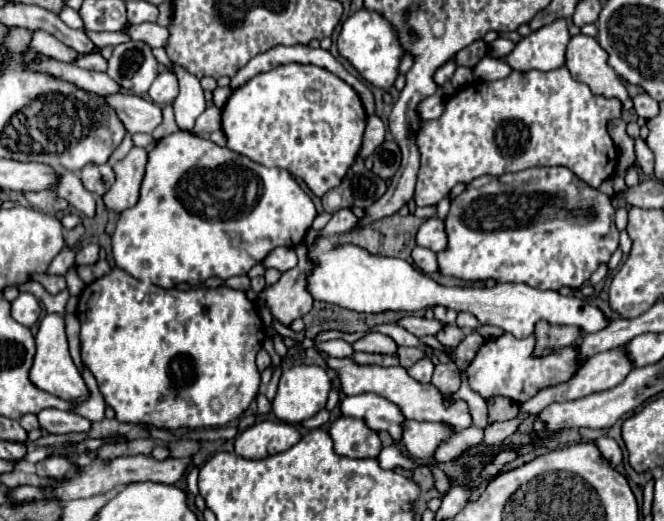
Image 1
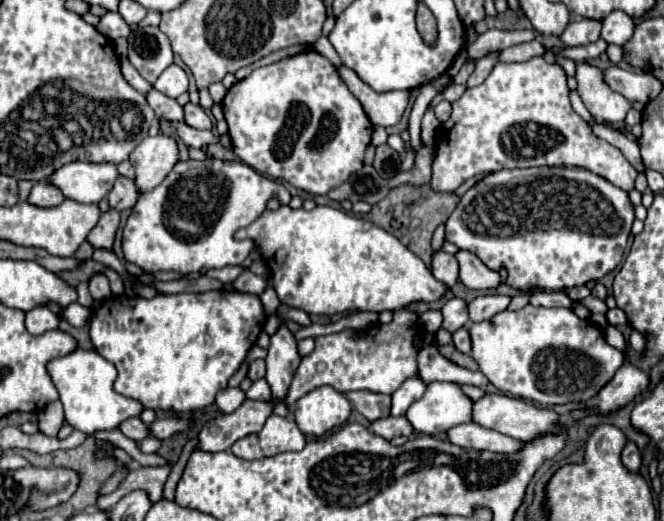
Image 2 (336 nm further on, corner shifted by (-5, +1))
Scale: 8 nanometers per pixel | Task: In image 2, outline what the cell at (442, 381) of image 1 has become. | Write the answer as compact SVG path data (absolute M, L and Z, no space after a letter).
M429 383L425 395L415 401L407 419L417 433L439 435L455 425L473 421L473 401L455 383Z

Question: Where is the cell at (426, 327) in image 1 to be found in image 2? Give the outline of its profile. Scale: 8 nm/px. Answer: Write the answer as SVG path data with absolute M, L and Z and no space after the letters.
M525 305L519 311L501 311L491 321L473 323L471 329L473 351L471 357L479 363L483 375L503 393L511 393L517 399L537 401L541 405L557 403L587 403L613 379L623 365L623 353L605 341L605 333L591 321L579 319L565 307L533 307Z

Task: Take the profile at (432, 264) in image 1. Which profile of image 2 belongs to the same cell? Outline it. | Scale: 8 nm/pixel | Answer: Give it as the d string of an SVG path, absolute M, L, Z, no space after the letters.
M445 251L433 253L433 265L431 265L433 277L447 287L453 287L459 281L459 263L453 255L447 255Z

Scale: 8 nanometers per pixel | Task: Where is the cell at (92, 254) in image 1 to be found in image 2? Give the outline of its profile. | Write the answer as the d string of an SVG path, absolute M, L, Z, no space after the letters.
M93 275L89 281L89 291L93 295L93 299L107 299L111 297L111 289L109 289L109 279L105 275Z

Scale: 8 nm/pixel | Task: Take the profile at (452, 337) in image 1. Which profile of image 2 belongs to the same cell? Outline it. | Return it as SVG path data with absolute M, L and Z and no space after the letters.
M461 327L459 331L453 333L453 343L461 353L471 351L471 337L469 337L469 327Z

